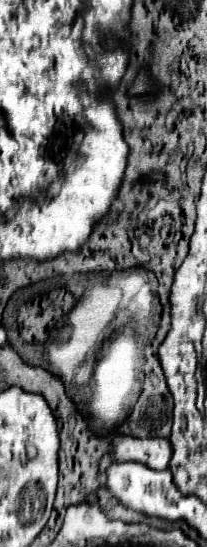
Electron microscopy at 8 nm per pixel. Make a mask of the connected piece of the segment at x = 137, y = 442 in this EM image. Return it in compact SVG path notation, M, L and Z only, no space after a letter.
M121 437L113 439L113 461L137 461L151 469L167 469L171 459L171 443L169 439L137 439L137 437Z

